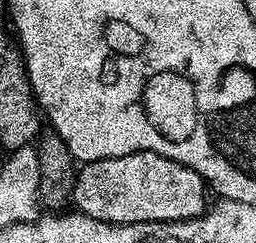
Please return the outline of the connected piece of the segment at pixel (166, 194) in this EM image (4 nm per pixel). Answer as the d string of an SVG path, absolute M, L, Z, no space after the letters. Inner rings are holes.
M133 152L120 158L87 160L79 167L74 187L73 207L88 218L96 218L109 224L135 224L136 222L168 222L169 220L191 220L202 215L208 207L208 185L188 166L172 162L155 152Z

